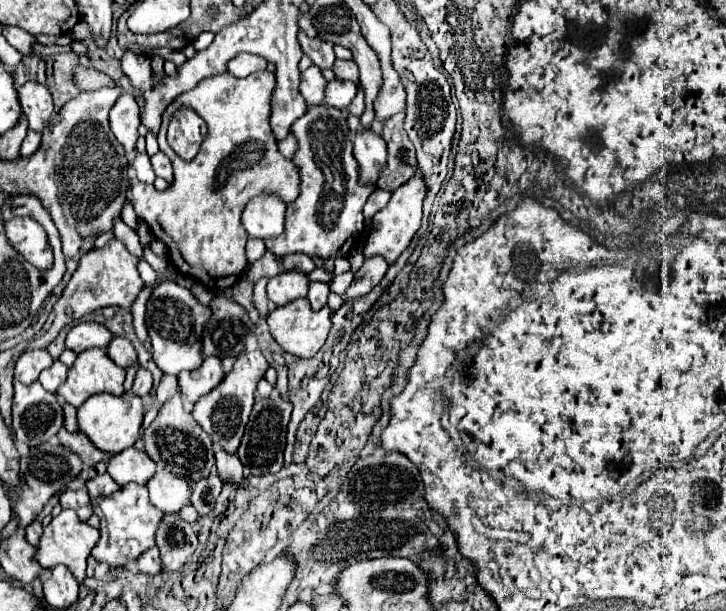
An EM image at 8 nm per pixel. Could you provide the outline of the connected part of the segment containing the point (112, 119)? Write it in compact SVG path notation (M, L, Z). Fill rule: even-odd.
M123 92L117 98L113 110L109 112L109 126L111 126L111 132L115 134L115 138L125 148L125 152L135 150L139 124L141 124L141 118L139 118L137 98L131 92Z

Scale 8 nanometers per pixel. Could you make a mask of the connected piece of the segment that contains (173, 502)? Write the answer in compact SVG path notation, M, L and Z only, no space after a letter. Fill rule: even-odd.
M157 468L155 476L147 482L149 500L161 510L161 512L179 512L185 504L191 502L191 490L187 488L187 482L179 476L169 476L163 468Z

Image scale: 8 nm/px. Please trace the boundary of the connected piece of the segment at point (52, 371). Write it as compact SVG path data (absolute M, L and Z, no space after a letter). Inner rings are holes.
M55 360L51 368L47 368L47 370L41 372L39 382L41 382L41 386L43 386L45 390L57 392L57 388L65 382L65 376L67 376L67 366L61 364L59 360Z

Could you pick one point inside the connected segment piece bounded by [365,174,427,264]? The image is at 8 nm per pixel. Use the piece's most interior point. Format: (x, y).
(393, 227)

